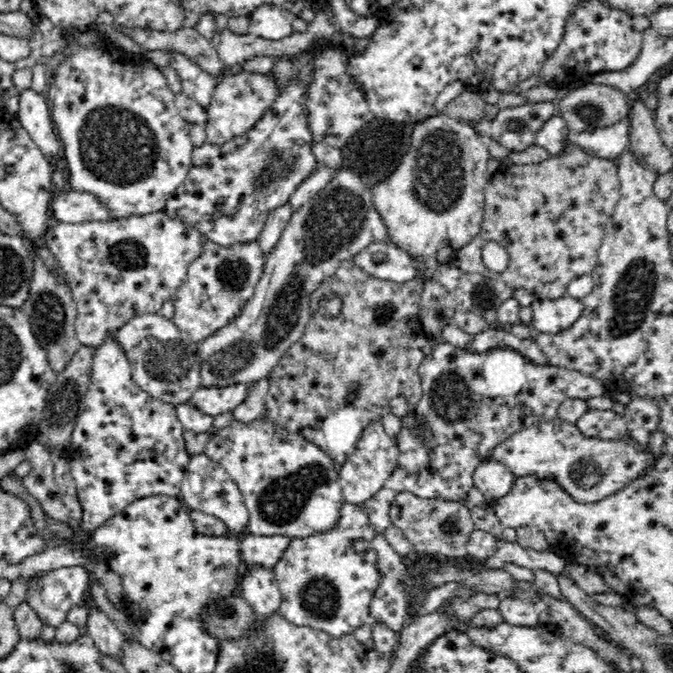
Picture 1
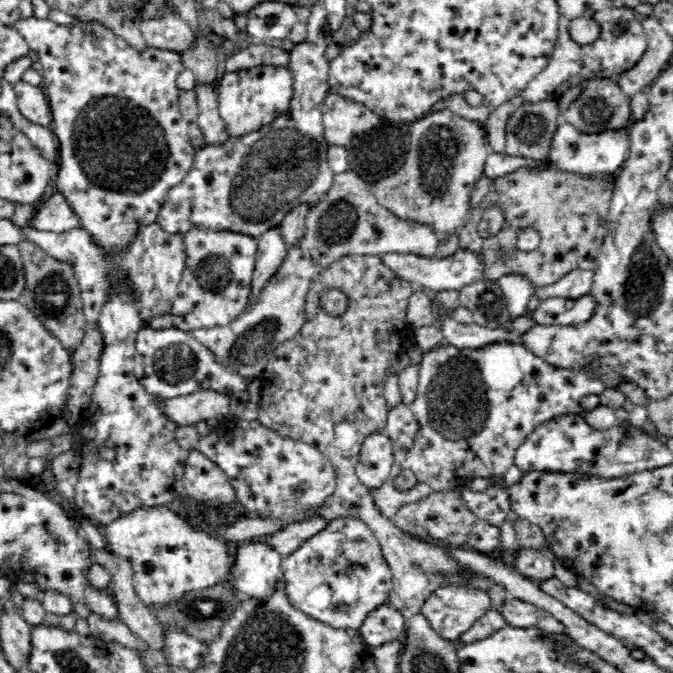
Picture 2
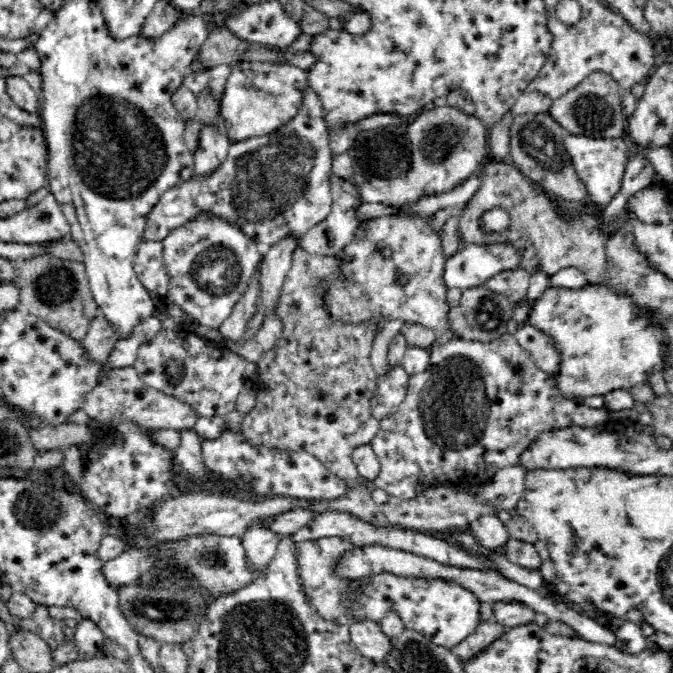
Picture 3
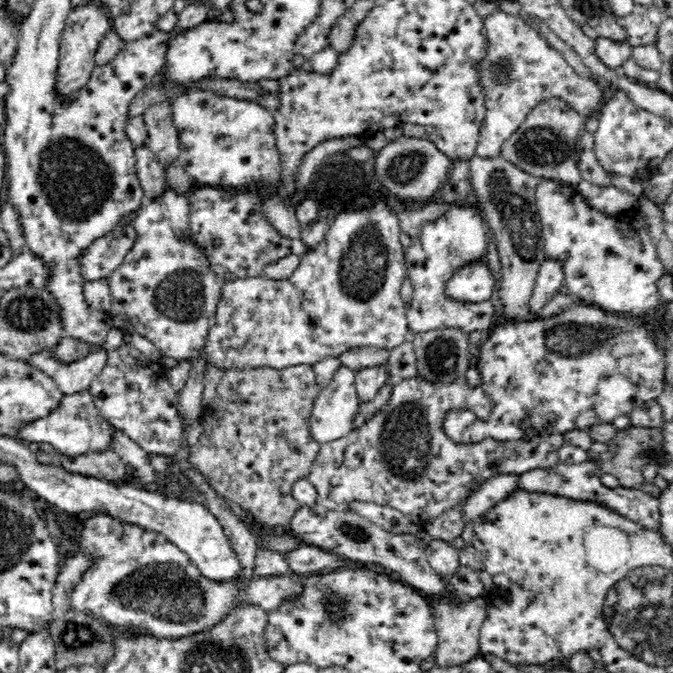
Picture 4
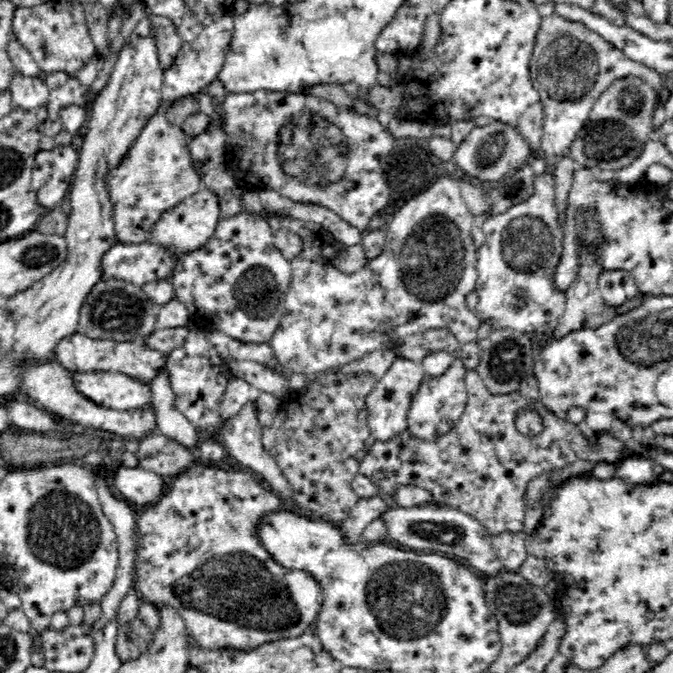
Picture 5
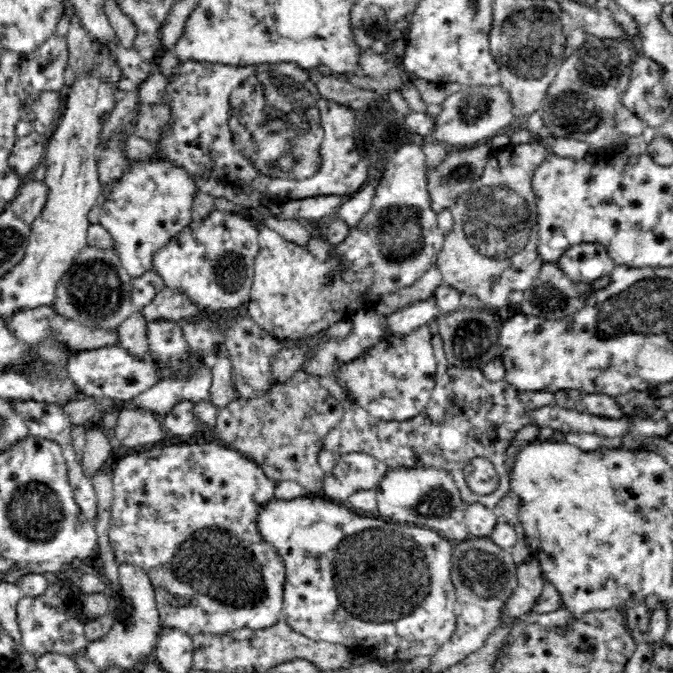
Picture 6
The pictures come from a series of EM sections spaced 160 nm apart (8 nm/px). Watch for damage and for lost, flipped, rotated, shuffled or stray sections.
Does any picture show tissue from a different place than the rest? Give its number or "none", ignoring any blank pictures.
none

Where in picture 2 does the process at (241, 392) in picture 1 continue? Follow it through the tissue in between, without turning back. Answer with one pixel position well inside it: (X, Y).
(190, 410)

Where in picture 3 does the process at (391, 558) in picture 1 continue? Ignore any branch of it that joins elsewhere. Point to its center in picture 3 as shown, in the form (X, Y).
(369, 639)

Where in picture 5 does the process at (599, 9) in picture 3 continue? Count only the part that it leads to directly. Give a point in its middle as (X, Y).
(571, 66)

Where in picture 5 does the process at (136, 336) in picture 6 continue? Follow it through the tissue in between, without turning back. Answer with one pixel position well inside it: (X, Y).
(171, 422)

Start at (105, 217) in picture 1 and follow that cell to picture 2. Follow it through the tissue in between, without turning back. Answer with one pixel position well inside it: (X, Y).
(55, 216)

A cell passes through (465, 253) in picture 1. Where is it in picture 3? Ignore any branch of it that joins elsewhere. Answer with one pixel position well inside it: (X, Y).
(547, 241)

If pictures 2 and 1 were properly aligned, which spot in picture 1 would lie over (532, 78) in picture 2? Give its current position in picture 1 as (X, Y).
(528, 81)

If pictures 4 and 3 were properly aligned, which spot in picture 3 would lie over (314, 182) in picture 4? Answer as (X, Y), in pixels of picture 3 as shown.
(354, 151)

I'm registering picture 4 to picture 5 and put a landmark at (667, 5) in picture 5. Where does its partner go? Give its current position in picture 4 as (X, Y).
(596, 10)

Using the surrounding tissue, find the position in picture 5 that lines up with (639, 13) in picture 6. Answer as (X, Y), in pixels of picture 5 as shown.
(672, 44)

